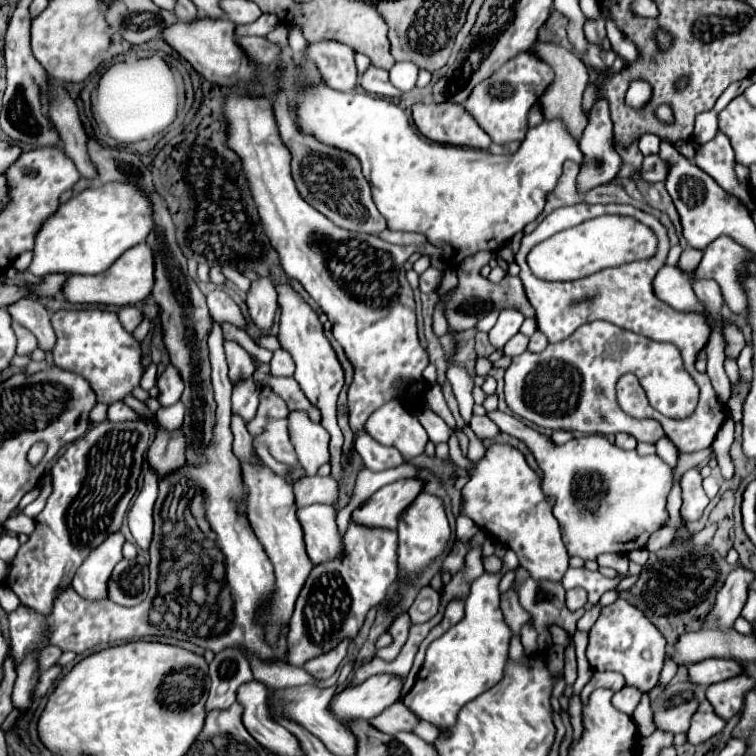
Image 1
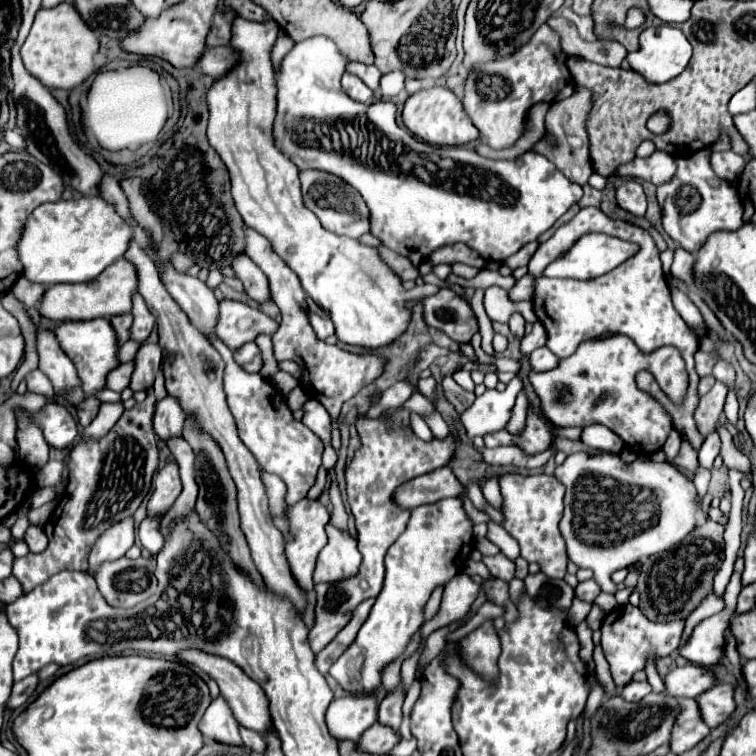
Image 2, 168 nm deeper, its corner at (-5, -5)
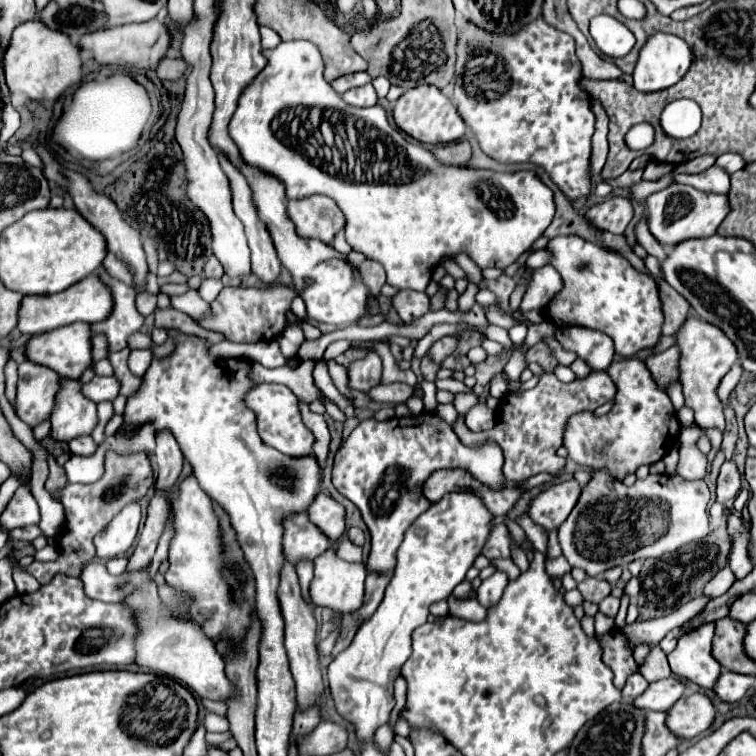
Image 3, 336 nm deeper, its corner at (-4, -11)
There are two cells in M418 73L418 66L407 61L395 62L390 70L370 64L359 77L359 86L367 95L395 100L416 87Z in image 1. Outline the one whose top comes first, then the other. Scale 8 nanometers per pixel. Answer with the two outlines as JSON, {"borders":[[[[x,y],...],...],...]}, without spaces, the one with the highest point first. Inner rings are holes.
{"borders":[[[[407,61],[395,62],[388,70],[391,84],[403,93],[410,92],[416,87],[418,73],[418,66]]],[[[372,64],[359,77],[359,86],[363,88],[363,91],[367,95],[385,97],[391,100],[395,100],[403,94],[403,92],[400,92],[400,90],[391,84],[388,70]]]]}

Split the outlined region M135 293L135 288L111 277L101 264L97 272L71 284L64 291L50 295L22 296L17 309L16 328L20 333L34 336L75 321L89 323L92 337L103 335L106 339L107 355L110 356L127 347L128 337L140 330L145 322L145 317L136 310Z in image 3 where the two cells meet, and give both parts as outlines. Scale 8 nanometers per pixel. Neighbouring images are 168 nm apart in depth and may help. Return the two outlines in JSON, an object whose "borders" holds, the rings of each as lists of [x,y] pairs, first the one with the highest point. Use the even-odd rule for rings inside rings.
{"borders":[[[[103,265],[97,270],[103,286],[110,291],[112,299],[111,313],[106,319],[89,323],[91,336],[103,335],[107,341],[107,355],[114,354],[127,347],[127,340],[131,333],[140,330],[145,317],[139,313],[135,305],[136,289],[129,284],[114,279],[104,269]]],[[[94,272],[59,293],[22,296],[17,309],[16,328],[20,333],[34,336],[75,321],[96,323],[110,315],[112,305],[110,291],[103,286],[97,272]]]]}

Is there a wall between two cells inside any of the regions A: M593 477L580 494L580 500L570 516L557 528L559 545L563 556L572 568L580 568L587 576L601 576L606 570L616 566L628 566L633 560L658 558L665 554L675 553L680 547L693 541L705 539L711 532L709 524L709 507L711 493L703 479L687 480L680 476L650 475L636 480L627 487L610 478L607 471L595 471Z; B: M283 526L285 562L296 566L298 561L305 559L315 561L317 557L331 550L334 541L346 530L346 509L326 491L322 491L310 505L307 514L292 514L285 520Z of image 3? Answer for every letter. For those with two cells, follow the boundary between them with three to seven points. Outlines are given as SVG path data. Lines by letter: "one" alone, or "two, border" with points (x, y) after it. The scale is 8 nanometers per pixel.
A: one
B: two, border (307, 513), (307, 517), (333, 541)

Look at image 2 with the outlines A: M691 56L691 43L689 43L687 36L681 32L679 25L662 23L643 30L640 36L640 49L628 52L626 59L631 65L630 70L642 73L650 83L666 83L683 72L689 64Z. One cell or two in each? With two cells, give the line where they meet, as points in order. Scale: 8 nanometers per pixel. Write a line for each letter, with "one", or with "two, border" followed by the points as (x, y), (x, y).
A: one

